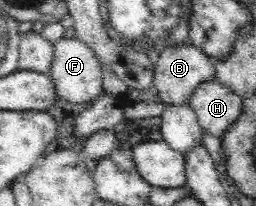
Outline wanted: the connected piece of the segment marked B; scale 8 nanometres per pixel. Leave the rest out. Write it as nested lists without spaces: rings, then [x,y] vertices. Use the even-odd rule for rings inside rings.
[[[181,43],[165,48],[159,53],[153,85],[157,91],[158,98],[161,99],[161,103],[166,107],[173,108],[189,105],[194,90],[202,82],[213,78],[216,78],[213,59],[209,58],[203,50],[197,49],[197,46]]]

